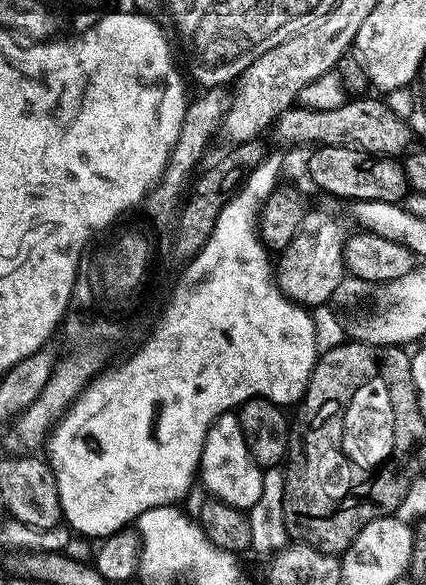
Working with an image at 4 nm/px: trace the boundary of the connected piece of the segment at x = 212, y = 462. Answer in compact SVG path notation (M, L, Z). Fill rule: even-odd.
M235 412L222 414L207 430L205 444L199 461L198 477L212 499L249 511L261 497L264 471L249 456L245 448L245 436L241 432L239 415Z

